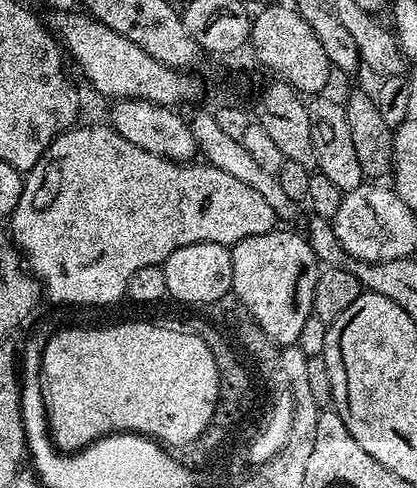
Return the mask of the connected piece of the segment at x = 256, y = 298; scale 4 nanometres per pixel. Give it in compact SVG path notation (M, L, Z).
M275 227L270 233L251 235L239 244L232 246L233 255L233 287L232 296L238 297L240 308L247 310L256 323L274 341L278 347L296 345L299 331L303 331L303 323L313 316L313 300L315 299L315 283L319 272L317 256L304 236L288 233L288 228Z

